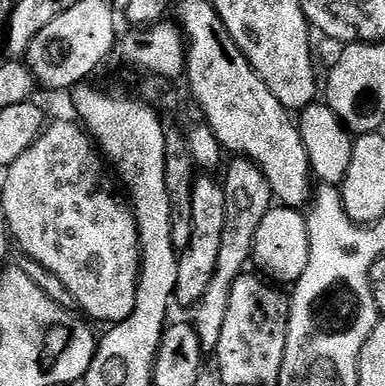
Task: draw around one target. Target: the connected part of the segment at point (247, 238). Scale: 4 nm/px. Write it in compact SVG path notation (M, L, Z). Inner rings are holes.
M237 157L224 170L223 184L227 195L227 223L223 227L223 247L219 247L219 263L215 263L215 275L211 279L207 291L203 291L203 299L192 306L191 324L199 335L201 348L206 351L216 350L219 335L223 331L223 319L227 319L227 303L231 303L231 287L235 287L235 279L246 272L245 264L250 264L253 257L255 235L264 217L274 208L275 198L271 187L261 174L260 167L245 157Z

